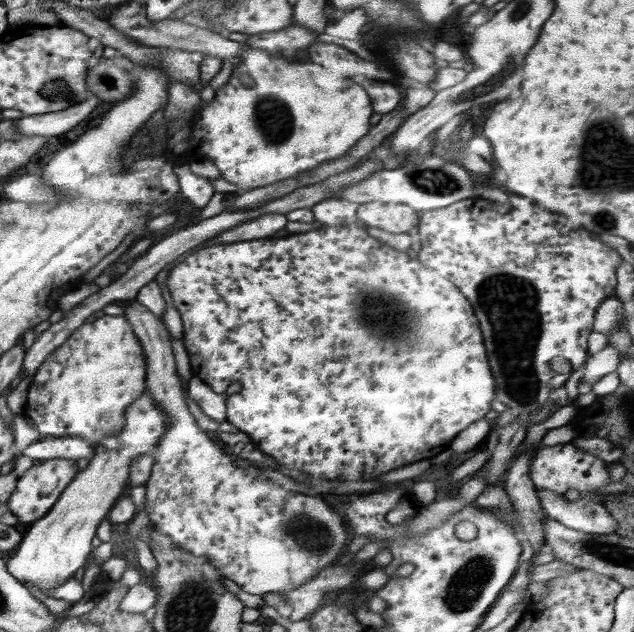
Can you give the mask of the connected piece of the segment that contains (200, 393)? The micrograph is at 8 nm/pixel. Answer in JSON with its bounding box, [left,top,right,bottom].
[187,377,226,422]

